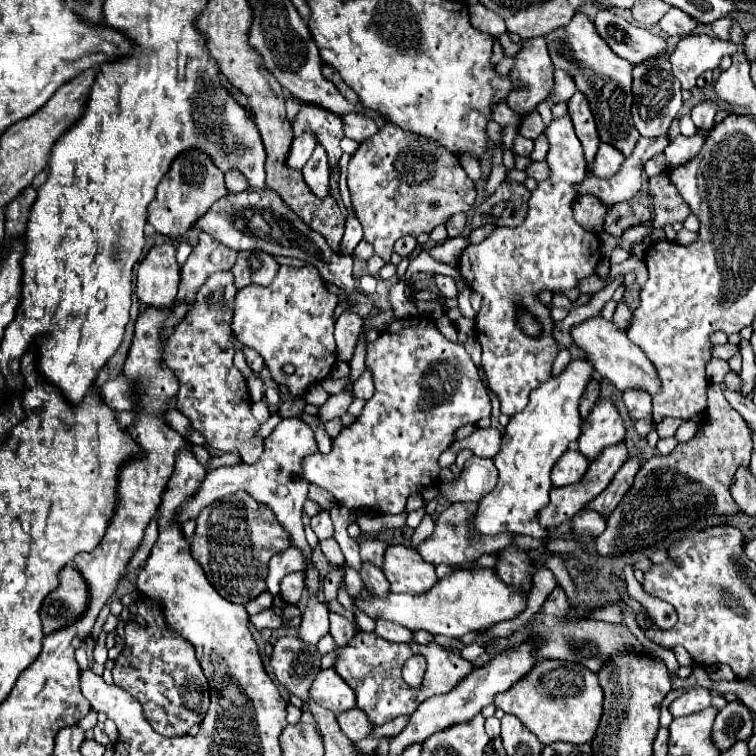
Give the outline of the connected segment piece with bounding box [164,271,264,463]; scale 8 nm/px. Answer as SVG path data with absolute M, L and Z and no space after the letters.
M232 271L210 275L208 283L204 283L200 289L196 305L170 335L164 359L180 379L178 411L190 419L192 427L206 437L212 449L224 453L238 451L244 463L254 463L264 449L262 439L256 437L260 423L250 413L252 401L246 379L232 363L234 345L228 331L228 323L234 313L236 291L238 289L234 287Z

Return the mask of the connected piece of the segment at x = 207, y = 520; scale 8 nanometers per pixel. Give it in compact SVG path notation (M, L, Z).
M238 491L230 495L228 499L218 499L216 503L204 507L196 519L196 533L192 537L192 557L202 565L210 585L228 601L246 605L248 601L256 599L260 593L266 591L266 575L268 575L268 561L278 551L284 551L290 547L290 533L278 523L276 515L264 507L262 503L256 503L246 491Z

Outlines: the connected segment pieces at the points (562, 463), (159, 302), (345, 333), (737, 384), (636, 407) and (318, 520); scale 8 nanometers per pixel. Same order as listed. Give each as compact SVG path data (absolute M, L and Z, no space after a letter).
M568 449L552 469L552 485L564 487L564 485L578 483L586 473L588 463L590 461L578 449Z
M172 243L154 245L138 267L136 293L140 303L154 307L170 307L180 281L180 265Z
M344 311L336 321L336 345L338 345L338 359L350 361L352 349L356 345L358 333L362 331L362 319L350 311Z
M728 371L726 373L726 379L724 379L724 387L728 387L730 391L736 391L742 395L742 379L736 371Z
M624 391L624 405L632 419L652 419L652 395L644 391Z
M320 511L318 515L314 515L310 519L310 527L314 529L314 533L318 535L320 541L332 537L334 535L334 527L332 527L332 519L330 519L330 511Z

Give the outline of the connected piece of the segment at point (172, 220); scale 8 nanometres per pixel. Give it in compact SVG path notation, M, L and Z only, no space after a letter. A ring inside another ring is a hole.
M188 149L180 153L170 171L164 175L156 189L156 197L148 207L148 221L154 225L156 233L160 235L182 235L186 233L204 211L210 209L210 205L226 195L226 185L224 185L224 175L222 171L214 165L212 157L206 151L200 149Z

